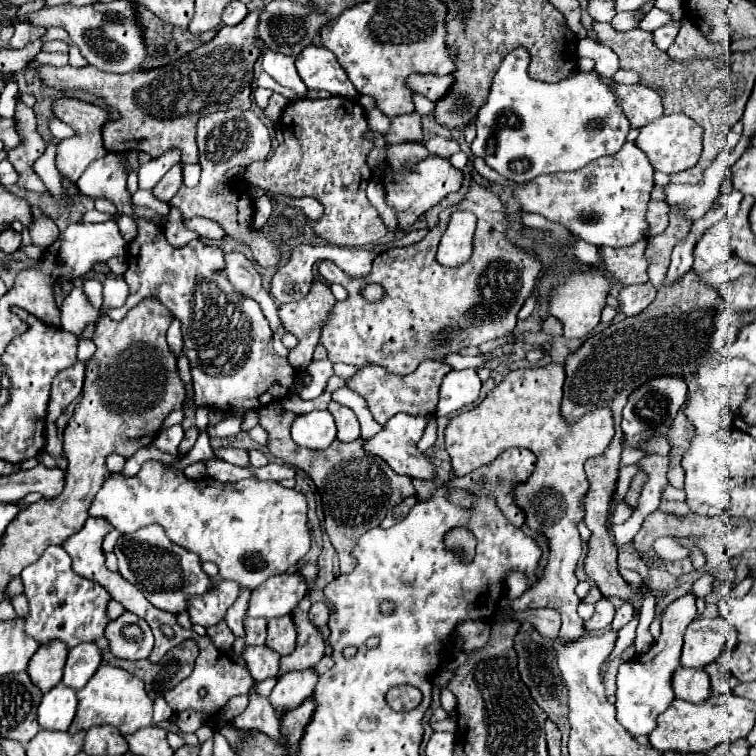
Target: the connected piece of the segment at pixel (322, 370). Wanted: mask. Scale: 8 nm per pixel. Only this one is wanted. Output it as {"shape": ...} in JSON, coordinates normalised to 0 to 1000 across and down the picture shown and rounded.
{"shape":[[[426,475],[426,478],[413,478],[407,483],[407,507],[399,512],[399,517],[394,520],[399,528],[418,528],[421,522],[429,520],[429,512],[431,512],[431,504],[437,501],[437,496],[442,493],[439,488],[439,480],[434,475]]]}

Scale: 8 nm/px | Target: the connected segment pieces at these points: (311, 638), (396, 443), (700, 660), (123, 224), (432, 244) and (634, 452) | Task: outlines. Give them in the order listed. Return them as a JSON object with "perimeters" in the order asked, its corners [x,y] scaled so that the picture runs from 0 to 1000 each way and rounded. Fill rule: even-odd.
{"perimeters":[[[[405,787],[394,798],[394,803],[386,808],[386,819],[389,819],[393,835],[392,858],[389,858],[389,864],[372,870],[370,885],[365,896],[370,896],[373,890],[381,888],[415,882],[431,864],[431,851],[429,851],[423,832],[410,824],[410,816],[407,816],[410,800],[413,800],[410,790]]],[[[526,546],[516,557],[508,560],[505,570],[500,570],[489,581],[481,581],[481,594],[489,597],[492,602],[500,602],[503,607],[508,607],[526,628],[540,628],[540,631],[563,634],[563,636],[577,639],[579,628],[577,628],[574,612],[566,607],[566,602],[556,599],[553,591],[550,591],[550,586],[556,583],[556,578],[561,573],[561,565],[563,565],[566,554],[569,552],[545,552],[545,549],[537,549],[537,546]]],[[[955,816],[918,819],[905,840],[902,880],[921,885],[934,882],[948,874],[958,857],[968,861],[976,849],[974,832]]],[[[161,284],[161,287],[159,287],[159,306],[161,306],[164,319],[172,321],[172,319],[180,313],[180,292],[172,290],[169,284]]],[[[624,242],[616,263],[587,276],[579,300],[556,321],[519,327],[503,335],[484,369],[463,369],[442,345],[426,345],[421,358],[431,374],[450,374],[463,390],[458,398],[444,401],[442,419],[426,435],[423,456],[431,459],[434,475],[471,485],[500,480],[519,493],[540,496],[561,475],[585,478],[593,467],[606,467],[616,459],[675,443],[683,433],[688,406],[706,382],[717,348],[709,337],[677,324],[669,316],[669,303],[669,271],[659,258]],[[606,276],[624,279],[632,287],[627,335],[614,351],[593,356],[577,345],[577,327],[595,284]],[[484,374],[503,374],[511,382],[508,396],[500,401],[481,398],[476,382]]],[[[823,586],[820,615],[831,616],[831,615],[843,612],[856,602],[857,602],[856,599],[845,594],[836,594],[835,591],[831,591],[831,589],[825,589],[825,586]]]]}

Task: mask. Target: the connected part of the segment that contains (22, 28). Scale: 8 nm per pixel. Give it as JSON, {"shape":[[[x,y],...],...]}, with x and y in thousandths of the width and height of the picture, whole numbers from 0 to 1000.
{"shape":[[[21,30],[19,38],[21,38],[21,44],[19,44],[19,49],[13,52],[13,60],[16,60],[19,65],[29,65],[34,57],[40,57],[40,54],[48,52],[48,49],[56,49],[58,41],[61,41],[61,38],[56,38],[56,36],[42,36],[40,30]]]}

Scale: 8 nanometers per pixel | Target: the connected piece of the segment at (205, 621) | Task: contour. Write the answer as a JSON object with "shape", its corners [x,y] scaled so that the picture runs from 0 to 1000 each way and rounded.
{"shape":[[[294,769],[288,771],[280,782],[265,787],[265,790],[251,790],[251,819],[257,827],[267,829],[283,829],[291,821],[296,821],[296,813],[302,803],[312,795],[317,784],[315,771],[310,769]]]}

